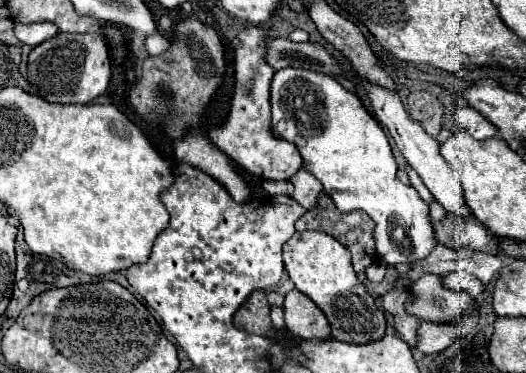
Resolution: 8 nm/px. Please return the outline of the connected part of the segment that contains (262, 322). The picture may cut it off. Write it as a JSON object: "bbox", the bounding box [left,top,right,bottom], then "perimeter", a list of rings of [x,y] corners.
{"bbox":[234,291,272,335],"perimeter":[[[254,291],[234,313],[234,325],[246,333],[268,335],[272,331],[270,305],[264,291]]]}

